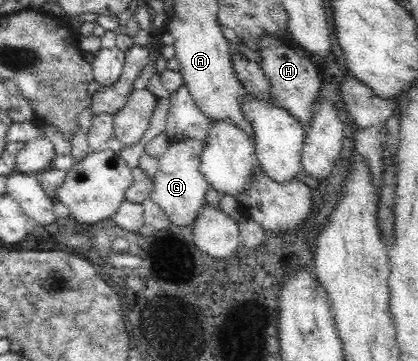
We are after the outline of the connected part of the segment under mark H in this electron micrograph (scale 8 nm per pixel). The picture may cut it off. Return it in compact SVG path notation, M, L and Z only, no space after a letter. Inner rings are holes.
M264 35L260 41L259 65L266 76L269 85L269 94L280 108L286 109L288 114L298 119L304 127L308 127L313 121L313 103L320 98L321 74L316 64L306 57L306 51L300 47L288 46L282 39L276 39L273 35Z

